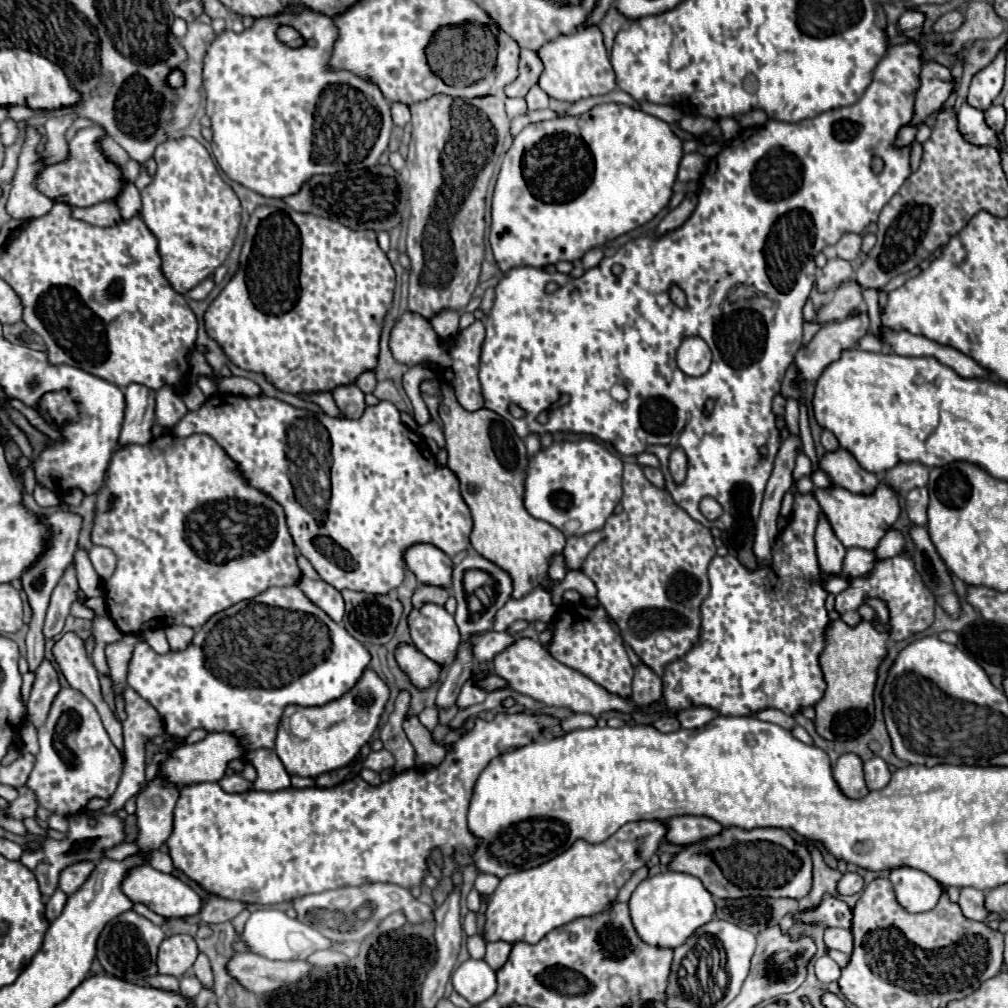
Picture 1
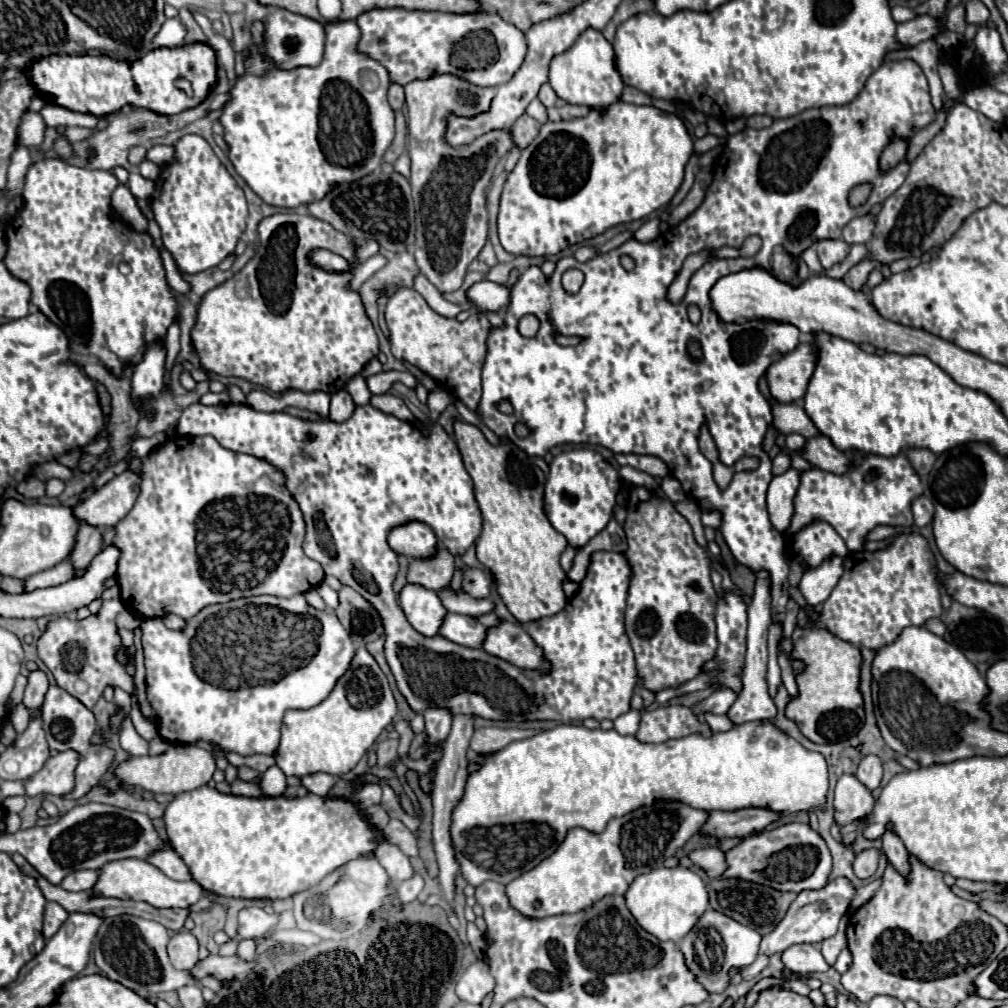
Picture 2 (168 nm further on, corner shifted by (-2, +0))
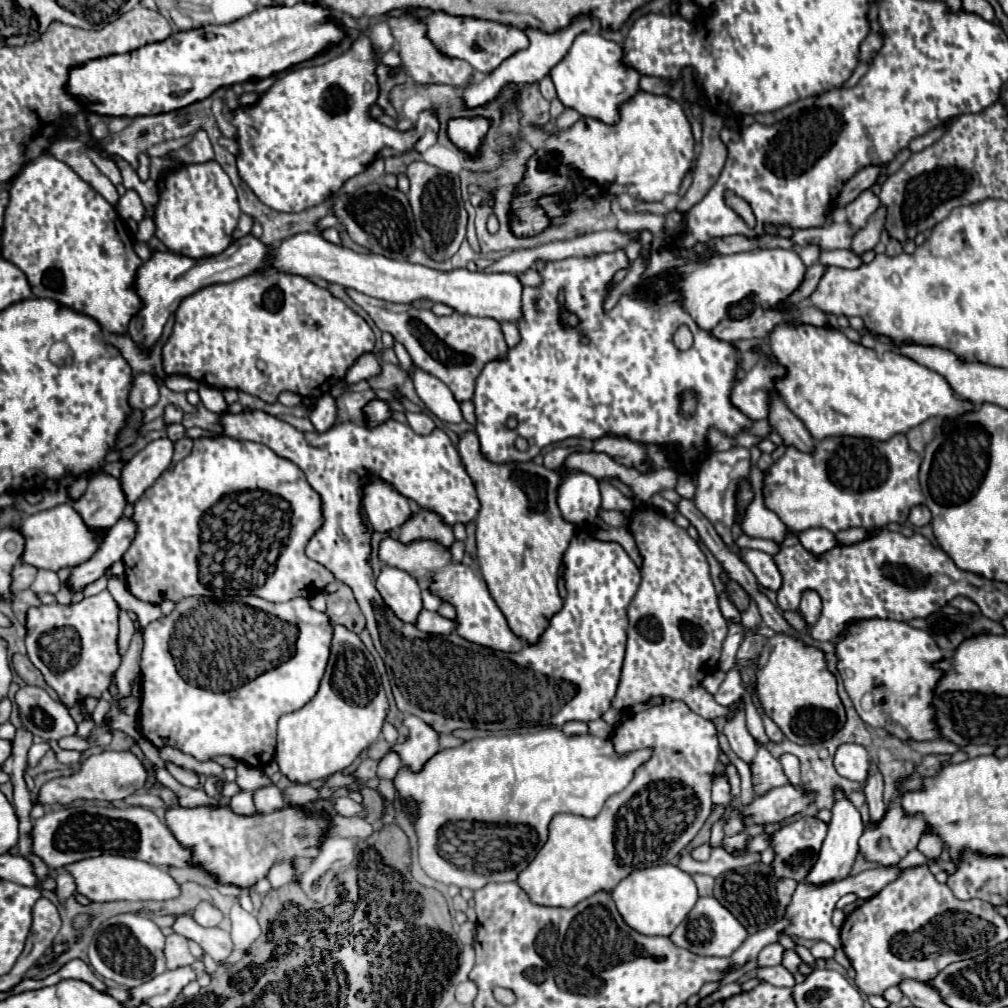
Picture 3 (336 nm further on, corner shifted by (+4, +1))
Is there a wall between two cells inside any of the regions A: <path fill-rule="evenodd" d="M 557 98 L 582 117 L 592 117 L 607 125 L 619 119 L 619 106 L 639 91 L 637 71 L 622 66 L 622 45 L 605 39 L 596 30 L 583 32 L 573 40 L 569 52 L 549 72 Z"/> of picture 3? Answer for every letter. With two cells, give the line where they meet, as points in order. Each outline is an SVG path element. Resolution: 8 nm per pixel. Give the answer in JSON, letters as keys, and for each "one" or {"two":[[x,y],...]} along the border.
{"A":"one"}

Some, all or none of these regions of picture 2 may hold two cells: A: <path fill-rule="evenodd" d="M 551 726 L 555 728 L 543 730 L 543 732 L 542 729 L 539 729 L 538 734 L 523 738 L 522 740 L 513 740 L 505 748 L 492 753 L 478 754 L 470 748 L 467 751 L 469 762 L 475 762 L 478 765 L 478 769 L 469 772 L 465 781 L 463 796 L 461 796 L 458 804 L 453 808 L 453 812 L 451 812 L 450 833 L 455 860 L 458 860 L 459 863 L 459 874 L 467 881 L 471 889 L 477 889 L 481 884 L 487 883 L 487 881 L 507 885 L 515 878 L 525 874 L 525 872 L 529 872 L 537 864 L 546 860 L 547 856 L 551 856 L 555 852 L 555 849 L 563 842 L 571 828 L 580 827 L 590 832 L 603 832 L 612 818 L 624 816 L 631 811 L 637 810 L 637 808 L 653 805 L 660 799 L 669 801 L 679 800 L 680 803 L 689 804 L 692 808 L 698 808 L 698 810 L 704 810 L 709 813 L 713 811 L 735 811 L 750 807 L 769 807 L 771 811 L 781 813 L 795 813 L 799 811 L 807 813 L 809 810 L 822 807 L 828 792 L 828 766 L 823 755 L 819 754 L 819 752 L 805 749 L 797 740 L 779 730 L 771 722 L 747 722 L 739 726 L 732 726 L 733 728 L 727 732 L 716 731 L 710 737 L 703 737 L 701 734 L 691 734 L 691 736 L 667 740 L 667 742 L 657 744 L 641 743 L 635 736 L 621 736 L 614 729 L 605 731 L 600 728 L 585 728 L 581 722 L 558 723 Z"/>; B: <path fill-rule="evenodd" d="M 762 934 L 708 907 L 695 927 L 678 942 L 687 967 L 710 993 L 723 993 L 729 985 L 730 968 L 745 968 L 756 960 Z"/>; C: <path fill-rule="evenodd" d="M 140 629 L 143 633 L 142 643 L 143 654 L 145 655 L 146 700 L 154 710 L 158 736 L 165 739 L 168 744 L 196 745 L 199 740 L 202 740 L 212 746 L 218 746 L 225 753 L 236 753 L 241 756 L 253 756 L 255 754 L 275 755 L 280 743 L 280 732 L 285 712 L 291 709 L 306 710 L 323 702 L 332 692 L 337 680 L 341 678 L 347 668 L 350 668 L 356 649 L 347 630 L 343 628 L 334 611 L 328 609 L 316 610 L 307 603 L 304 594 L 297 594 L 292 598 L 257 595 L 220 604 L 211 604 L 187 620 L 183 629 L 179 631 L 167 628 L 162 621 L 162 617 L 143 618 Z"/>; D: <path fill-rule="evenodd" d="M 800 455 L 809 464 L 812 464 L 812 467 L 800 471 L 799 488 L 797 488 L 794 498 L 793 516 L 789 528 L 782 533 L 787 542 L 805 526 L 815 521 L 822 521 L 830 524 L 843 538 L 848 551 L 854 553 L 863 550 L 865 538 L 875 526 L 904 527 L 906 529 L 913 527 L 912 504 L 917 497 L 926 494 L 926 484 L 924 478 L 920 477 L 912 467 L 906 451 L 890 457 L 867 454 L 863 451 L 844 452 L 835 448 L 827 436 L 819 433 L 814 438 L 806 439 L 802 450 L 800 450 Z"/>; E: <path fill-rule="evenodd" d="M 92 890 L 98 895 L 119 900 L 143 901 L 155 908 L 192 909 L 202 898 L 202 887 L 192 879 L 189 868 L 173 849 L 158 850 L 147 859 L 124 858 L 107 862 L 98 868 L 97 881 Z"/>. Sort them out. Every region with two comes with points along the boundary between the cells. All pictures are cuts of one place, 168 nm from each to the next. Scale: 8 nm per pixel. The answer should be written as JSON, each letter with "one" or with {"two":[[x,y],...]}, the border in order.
{"A":"one","B":"one","C":"one","D":{"two":[[845,452],[848,467],[843,473],[834,473],[815,466],[812,467]]},"E":{"two":[[145,859],[151,861],[173,879],[191,879]]}}

